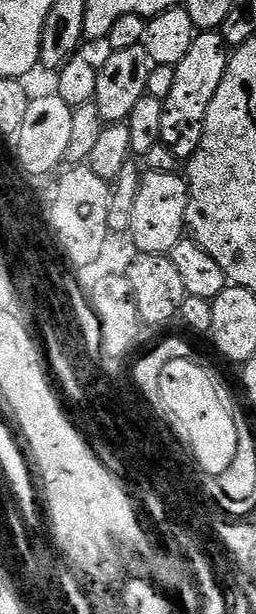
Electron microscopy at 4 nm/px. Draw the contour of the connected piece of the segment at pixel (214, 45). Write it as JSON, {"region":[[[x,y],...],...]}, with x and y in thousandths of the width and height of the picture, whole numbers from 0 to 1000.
{"region":[[[789,50],[762,59],[734,90],[719,90],[719,96],[703,96],[703,103],[680,107],[672,148],[656,148],[648,163],[633,166],[641,200],[625,200],[625,220],[633,235],[695,256],[699,264],[738,264],[789,236],[813,174],[844,155],[844,142],[859,142],[859,129],[875,129],[898,88],[902,81],[863,52]]]}

